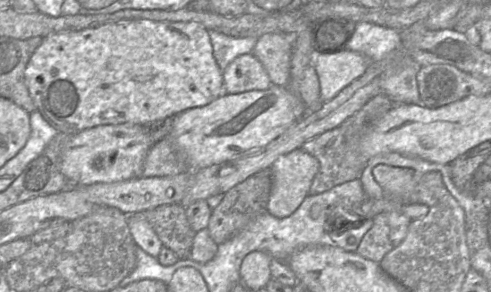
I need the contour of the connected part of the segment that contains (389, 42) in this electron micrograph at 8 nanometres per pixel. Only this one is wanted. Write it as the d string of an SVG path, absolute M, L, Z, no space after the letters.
M357 22L345 49L358 52L370 61L377 61L397 48L401 48L399 31L368 22Z

